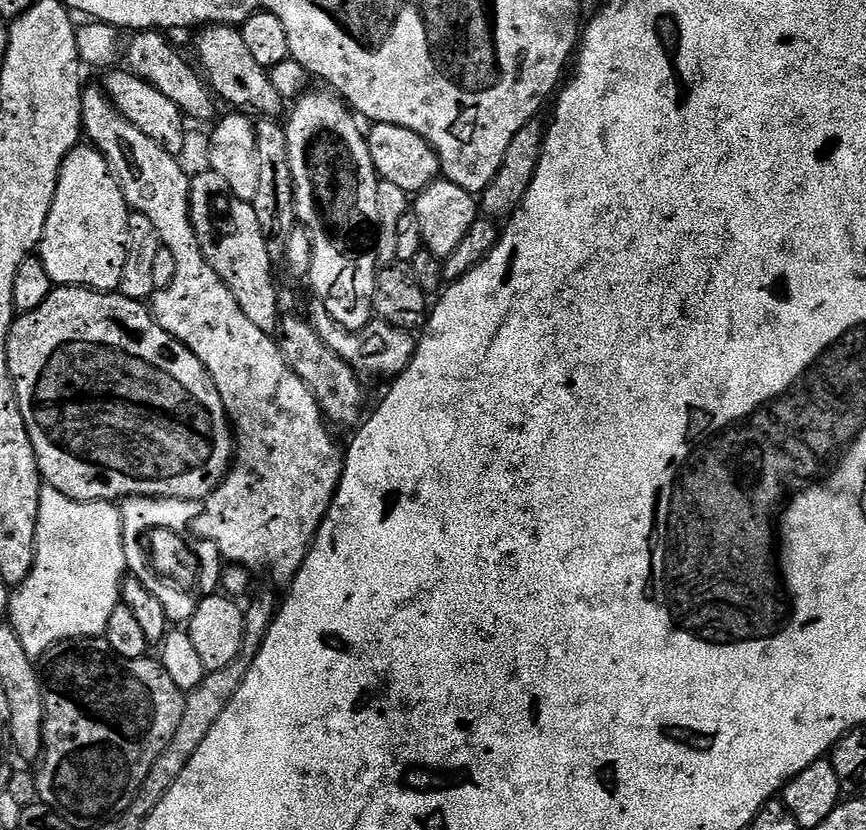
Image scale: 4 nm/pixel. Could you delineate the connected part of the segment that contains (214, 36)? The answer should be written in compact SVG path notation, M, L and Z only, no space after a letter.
M209 24L201 27L198 35L200 37L196 40L196 56L200 59L199 67L206 77L207 85L221 101L224 99L226 103L236 107L233 109L243 110L248 114L257 112L255 115L260 118L276 118L281 115L280 111L285 111L286 101L278 94L278 90L274 90L269 69L258 66L258 61L250 55L239 27Z

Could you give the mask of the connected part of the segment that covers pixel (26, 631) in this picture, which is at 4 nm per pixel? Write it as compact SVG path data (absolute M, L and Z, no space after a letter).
M47 486L40 489L40 513L36 527L36 560L29 576L11 593L10 623L26 654L43 658L64 640L83 641L84 636L103 637L116 607L122 604L120 584L129 571L126 562L123 519L119 507L108 500L72 500Z

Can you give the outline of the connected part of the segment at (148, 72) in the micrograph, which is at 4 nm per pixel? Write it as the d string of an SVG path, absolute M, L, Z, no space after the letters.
M156 30L135 33L131 37L132 41L128 44L127 67L136 76L141 76L148 84L152 84L158 90L162 90L162 94L166 94L166 98L170 98L170 102L174 102L185 117L192 119L193 116L196 120L210 119L209 121L211 121L217 115L217 101L214 99L213 93L209 90L205 81L201 79L197 69L195 67L192 69L176 53L175 46L164 36L167 35L161 34Z

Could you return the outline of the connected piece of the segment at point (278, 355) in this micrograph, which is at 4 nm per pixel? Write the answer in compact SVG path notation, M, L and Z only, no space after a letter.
M85 87L84 97L82 98L82 122L84 123L82 132L86 137L87 143L91 147L97 148L108 159L108 165L112 168L112 176L120 183L120 189L126 198L129 209L132 212L144 212L146 218L150 218L150 222L154 222L154 230L158 230L161 245L168 248L170 254L174 254L174 282L170 282L168 288L158 288L152 293L150 301L152 317L158 322L158 326L162 326L162 330L166 330L166 334L170 334L178 342L182 342L195 354L198 362L202 362L202 366L206 366L214 386L218 386L218 394L222 398L222 406L228 415L228 423L232 426L234 433L232 463L221 484L208 495L207 500L203 501L203 519L205 521L208 520L207 539L215 542L221 557L225 561L228 560L227 563L229 565L247 568L249 573L252 574L257 574L256 572L269 572L278 583L284 584L283 586L291 585L292 579L298 574L298 570L310 550L312 539L316 536L316 531L320 529L320 523L326 518L326 514L332 505L332 500L336 497L336 491L344 473L345 453L342 451L342 448L336 445L336 440L332 437L331 432L333 429L330 427L329 421L324 419L324 411L321 410L319 402L314 398L312 391L306 386L306 382L302 382L302 378L298 378L298 374L286 362L284 351L280 348L279 343L269 333L258 330L258 326L254 326L254 322L250 322L250 318L246 318L246 314L242 314L242 306L238 306L238 302L234 298L234 294L230 294L226 282L222 282L222 278L218 278L218 274L214 274L214 266L210 266L210 262L206 262L206 258L200 249L200 243L196 237L196 231L192 225L192 215L190 214L190 198L188 195L192 189L192 182L189 173L184 173L183 166L179 164L181 161L177 157L171 156L166 150L162 150L162 146L158 146L158 142L154 142L154 138L146 138L146 134L142 134L142 130L138 130L131 122L124 119L111 100L108 99L103 87Z

